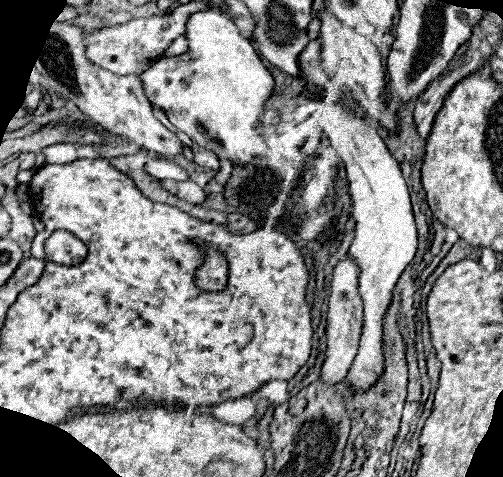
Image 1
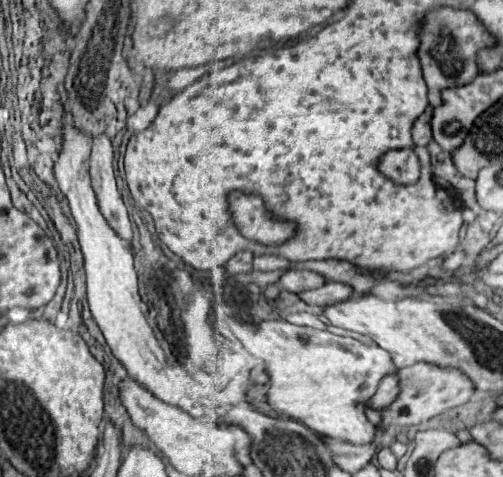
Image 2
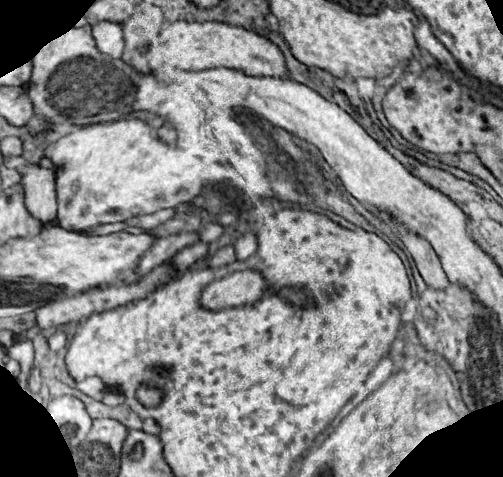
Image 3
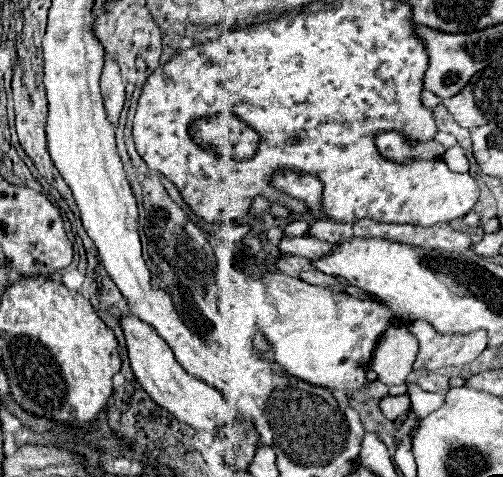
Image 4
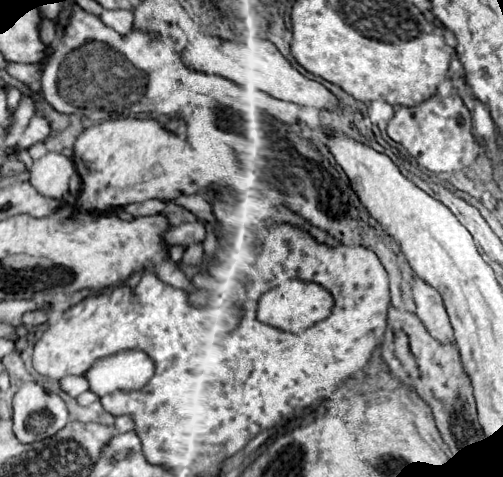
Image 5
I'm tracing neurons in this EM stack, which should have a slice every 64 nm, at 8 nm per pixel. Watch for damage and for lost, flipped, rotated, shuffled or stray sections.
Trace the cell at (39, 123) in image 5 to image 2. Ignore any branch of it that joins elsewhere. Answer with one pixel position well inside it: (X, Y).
(387, 460)

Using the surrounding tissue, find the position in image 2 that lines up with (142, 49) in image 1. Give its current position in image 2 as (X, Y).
(408, 393)

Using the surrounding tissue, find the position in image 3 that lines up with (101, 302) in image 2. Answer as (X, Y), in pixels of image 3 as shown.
(341, 119)

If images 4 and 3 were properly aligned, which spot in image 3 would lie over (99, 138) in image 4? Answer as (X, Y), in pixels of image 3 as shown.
(421, 231)

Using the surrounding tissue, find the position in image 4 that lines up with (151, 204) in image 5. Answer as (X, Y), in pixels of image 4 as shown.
(309, 283)

